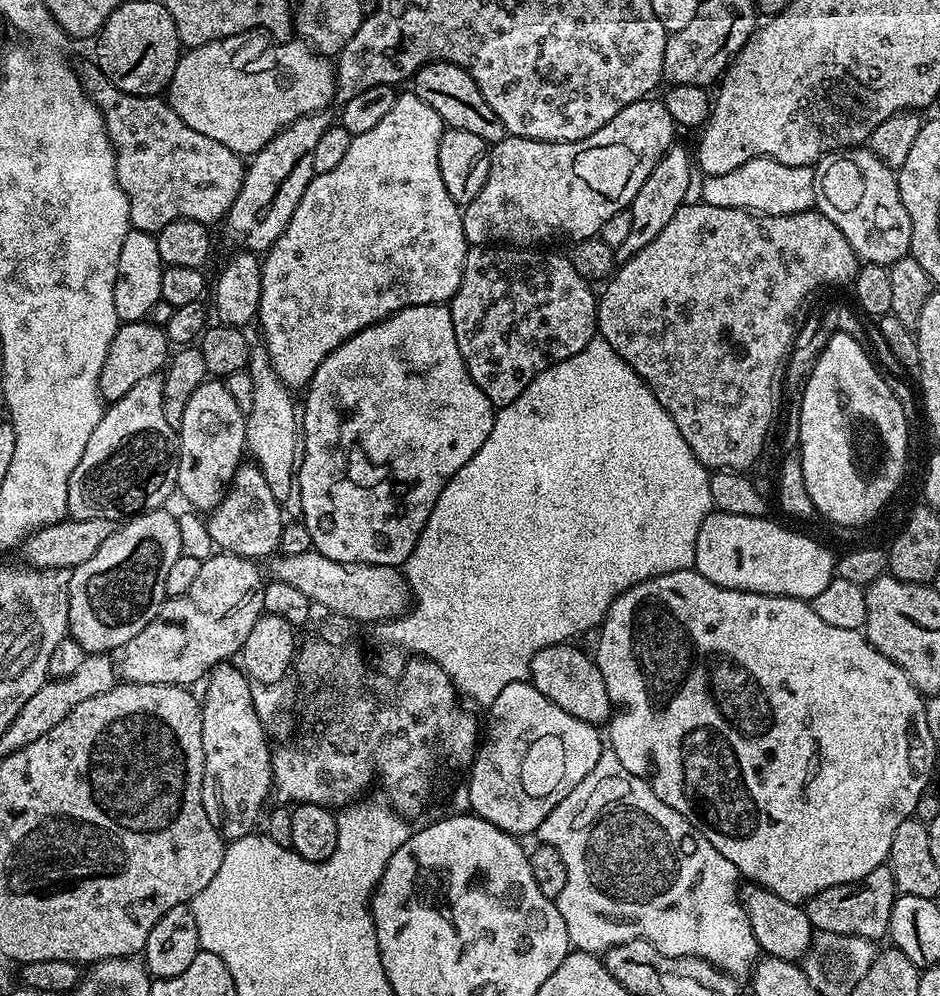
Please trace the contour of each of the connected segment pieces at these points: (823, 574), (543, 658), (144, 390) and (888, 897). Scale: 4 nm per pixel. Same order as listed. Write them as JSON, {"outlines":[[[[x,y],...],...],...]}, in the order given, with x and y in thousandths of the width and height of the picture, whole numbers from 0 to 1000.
{"outlines":[[[[759,512],[743,532],[738,570],[769,590],[863,604],[887,581],[887,558],[885,562],[879,547],[824,526],[821,520]]],[[[601,645],[581,649],[581,653],[572,653],[564,665],[564,685],[573,695],[581,697],[589,709],[598,709],[602,717],[611,717],[611,721],[619,721],[619,725],[646,728],[653,708],[645,693],[645,685],[640,685],[640,673],[636,673],[633,662],[627,656],[624,659],[611,648],[612,646]]],[[[173,377],[151,380],[151,384],[146,384],[129,402],[118,403],[112,409],[104,428],[100,428],[100,436],[96,436],[96,444],[91,444],[87,460],[74,476],[72,518],[78,522],[113,520],[123,524],[129,520],[148,518],[150,514],[173,511],[178,507],[174,505],[178,504],[179,497],[188,493],[190,459],[188,431],[177,424],[174,415]]],[[[937,869],[926,873],[921,882],[913,882],[913,886],[883,890],[883,894],[866,898],[854,909],[854,913],[869,937],[886,936],[897,940],[916,940],[932,946],[935,945],[935,940],[945,940],[947,918],[951,914],[954,899],[951,878],[943,869]]]]}

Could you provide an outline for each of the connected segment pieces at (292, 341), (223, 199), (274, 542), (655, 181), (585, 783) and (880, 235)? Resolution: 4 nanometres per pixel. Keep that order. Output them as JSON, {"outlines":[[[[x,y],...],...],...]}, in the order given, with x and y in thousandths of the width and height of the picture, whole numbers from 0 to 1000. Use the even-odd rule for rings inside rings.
{"outlines":[[[[437,90],[427,91],[422,95],[419,106],[415,106],[415,114],[411,114],[411,118],[406,118],[406,122],[402,122],[402,127],[396,128],[388,133],[380,133],[376,136],[372,148],[368,150],[368,156],[364,159],[364,163],[360,163],[360,167],[355,167],[355,171],[347,171],[346,173],[337,173],[332,178],[330,187],[326,187],[326,195],[321,195],[321,203],[317,203],[317,211],[313,211],[313,219],[309,219],[309,223],[304,227],[304,231],[296,239],[296,243],[291,243],[291,247],[286,249],[279,261],[279,299],[277,300],[277,315],[274,318],[274,326],[281,331],[281,339],[279,346],[286,353],[287,363],[295,373],[296,380],[311,392],[316,390],[322,391],[334,380],[334,376],[338,371],[338,367],[343,367],[343,363],[348,357],[356,351],[364,343],[368,343],[377,335],[381,335],[386,329],[391,329],[395,325],[401,325],[403,321],[410,321],[412,317],[417,317],[420,313],[427,313],[430,309],[436,307],[445,307],[446,305],[470,305],[476,306],[480,302],[481,296],[487,291],[487,287],[491,283],[491,271],[494,270],[494,260],[500,248],[498,240],[494,238],[494,218],[491,216],[490,206],[483,203],[483,199],[479,199],[479,191],[474,191],[474,183],[470,183],[470,171],[466,171],[466,143],[470,139],[474,126],[468,115],[462,110],[457,110],[457,106],[453,106],[453,102],[449,102],[449,98],[445,98],[441,92]]],[[[94,62],[90,68],[84,69],[85,80],[89,83],[89,93],[101,102],[111,119],[119,150],[123,156],[123,174],[126,183],[138,203],[140,229],[147,233],[170,233],[172,227],[181,227],[186,221],[205,221],[222,227],[237,222],[243,216],[253,191],[257,191],[261,162],[245,147],[211,135],[203,127],[198,127],[189,114],[179,105],[178,99],[170,96],[144,96],[126,90],[109,74],[100,62]]],[[[260,464],[249,476],[236,504],[220,515],[219,522],[221,538],[231,546],[234,554],[276,563],[277,558],[288,559],[297,551],[304,518],[300,506],[293,502],[286,485],[280,479],[279,472],[271,465]]],[[[723,143],[716,144],[715,148],[709,151],[709,155],[704,155],[704,159],[698,164],[696,171],[691,171],[691,179],[687,179],[687,183],[683,183],[683,191],[679,191],[679,195],[674,195],[670,206],[672,214],[670,235],[662,243],[662,247],[657,247],[653,251],[656,262],[669,261],[674,255],[679,255],[679,251],[683,251],[683,247],[687,247],[691,243],[696,243],[696,239],[700,239],[700,234],[707,229],[709,223],[713,223],[713,219],[717,219],[717,215],[721,215],[721,211],[732,201],[734,179],[737,175],[737,154],[733,150],[731,153]]],[[[650,753],[639,757],[632,773],[628,773],[628,777],[623,777],[623,781],[619,781],[619,785],[615,785],[615,789],[611,789],[611,793],[606,793],[602,801],[598,801],[598,805],[594,805],[594,809],[589,809],[585,817],[581,817],[581,825],[577,825],[572,843],[573,846],[589,849],[589,853],[598,857],[598,865],[602,865],[602,894],[598,894],[591,909],[602,926],[605,949],[612,955],[641,958],[659,948],[671,944],[686,944],[710,960],[735,960],[743,964],[754,964],[759,970],[768,973],[777,980],[790,982],[799,977],[800,969],[804,967],[810,955],[802,942],[802,934],[798,934],[798,922],[791,909],[787,907],[789,881],[786,873],[781,869],[781,865],[777,865],[777,861],[764,857],[764,853],[760,853],[760,849],[729,819],[721,817],[721,813],[709,809],[709,805],[704,805],[704,801],[696,797],[696,793],[686,783],[670,777],[670,773],[666,773],[666,769],[657,765],[657,757],[653,757]]],[[[922,147],[900,149],[891,153],[880,153],[866,166],[866,199],[867,212],[873,213],[896,235],[900,235],[900,243],[911,252],[916,262],[924,265],[948,267],[960,258],[967,256],[970,247],[970,224],[968,215],[964,215],[964,207],[960,207],[960,199],[955,191],[953,173],[943,168],[928,150]]]]}

